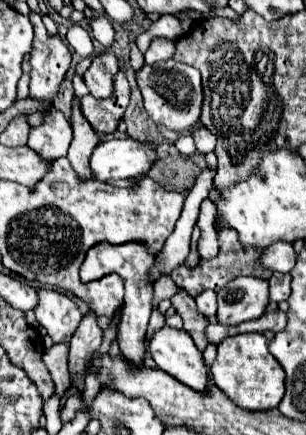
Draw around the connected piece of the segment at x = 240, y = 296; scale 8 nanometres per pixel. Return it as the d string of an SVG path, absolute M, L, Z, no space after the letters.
M240 276L232 280L230 286L230 304L228 304L228 288L218 292L218 324L234 326L246 320L256 320L264 314L268 304L268 282L254 276Z

